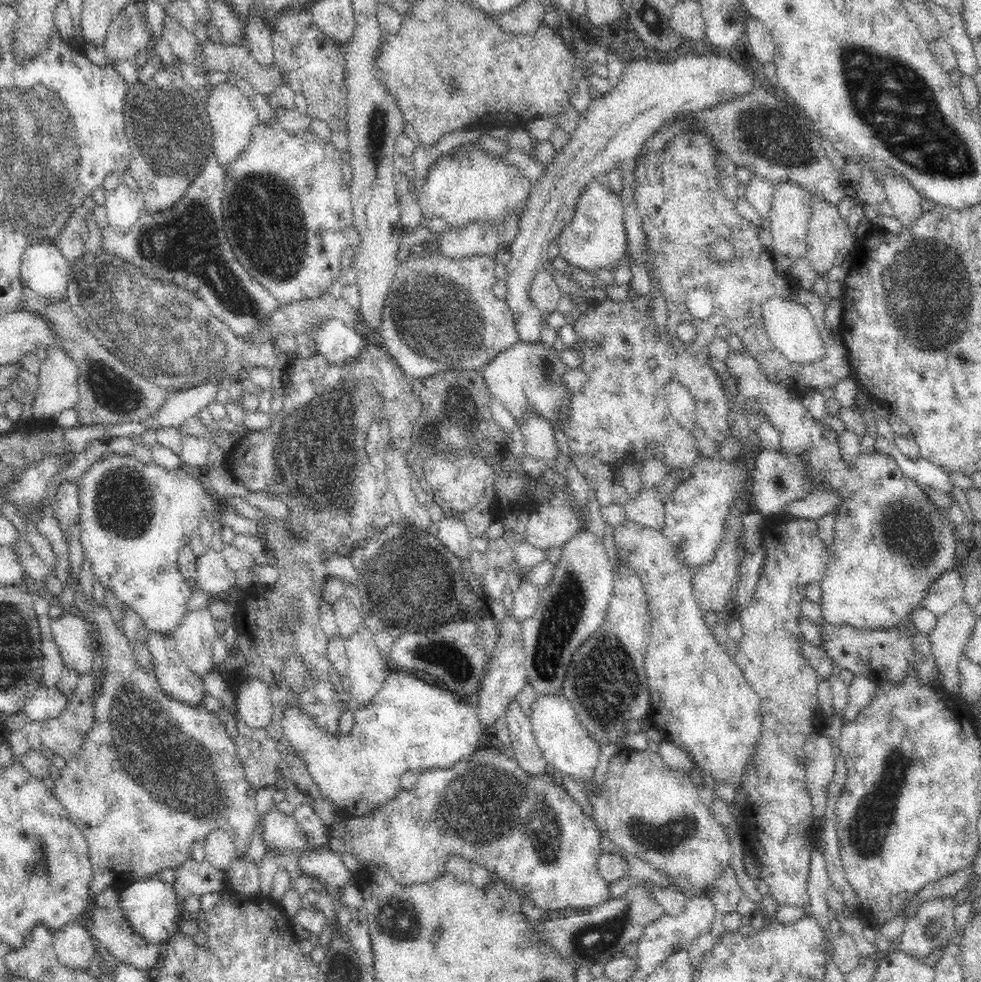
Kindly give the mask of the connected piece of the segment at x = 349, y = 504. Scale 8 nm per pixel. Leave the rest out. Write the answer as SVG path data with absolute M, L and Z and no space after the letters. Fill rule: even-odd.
M368 343L359 354L359 359L345 367L328 365L322 355L318 354L311 358L300 356L296 361L291 380L292 384L283 392L285 399L283 408L278 411L279 414L270 424L270 428L260 432L250 431L245 438L237 442L234 449L224 454L220 460L226 471L234 479L240 480L246 486L246 490L268 492L270 498L276 499L276 502L284 502L284 506L288 506L288 514L284 514L284 518L276 518L268 516L266 510L260 510L262 518L258 522L260 522L260 530L264 530L261 541L264 546L268 546L272 550L273 558L277 561L277 580L271 589L262 590L261 597L248 598L246 596L244 598L244 624L254 640L250 640L248 646L234 647L234 651L228 652L228 658L225 658L213 671L222 675L232 686L237 700L240 683L258 678L264 682L268 681L274 687L274 680L278 679L278 674L274 674L274 672L276 672L276 668L280 668L278 662L288 660L290 654L301 654L301 650L304 650L304 654L306 654L304 660L310 662L308 664L310 672L320 670L320 678L311 681L306 697L288 697L287 699L300 702L302 711L315 718L315 724L320 730L325 730L335 736L339 732L338 718L350 709L347 706L349 693L348 689L336 690L333 687L332 684L338 684L340 677L343 676L337 670L332 670L332 666L328 666L328 660L324 656L314 658L318 652L322 652L326 648L327 642L320 642L320 640L310 642L308 640L308 638L316 638L316 633L320 633L320 612L327 608L322 599L326 574L324 574L324 568L318 568L318 566L325 566L325 562L332 555L346 558L357 553L360 540L368 541L362 554L363 561L370 560L372 554L382 547L382 539L377 535L392 524L403 524L402 512L400 512L396 495L390 488L386 474L378 472L366 456L364 436L374 420L384 422L383 427L386 426L384 433L387 434L387 438L395 443L396 448L407 451L409 447L406 448L406 443L410 446L409 441L414 424L421 416L424 407L421 399L412 391L409 378L398 367L394 357L381 345ZM294 594L299 594L301 597L299 628L295 635L282 635L278 629L282 626L280 620L288 606L290 596L294 596Z

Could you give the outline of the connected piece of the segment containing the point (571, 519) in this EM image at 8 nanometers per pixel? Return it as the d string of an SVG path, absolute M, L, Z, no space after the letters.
M559 488L553 499L536 506L529 517L524 541L539 549L562 546L581 530L580 520Z

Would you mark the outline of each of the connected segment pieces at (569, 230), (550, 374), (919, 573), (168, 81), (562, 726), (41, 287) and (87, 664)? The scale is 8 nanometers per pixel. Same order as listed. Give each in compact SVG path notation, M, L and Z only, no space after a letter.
M595 180L589 182L584 189L578 198L578 203L576 203L573 217L562 230L560 230L560 234L556 238L557 242L560 243L558 256L572 264L572 266L581 268L582 270L594 270L596 272L598 272L599 269L613 270L621 263L622 256L627 253L622 198L620 194L616 194L616 192L613 192Z
M541 340L532 344L518 341L478 369L478 382L488 382L487 396L501 401L516 422L520 422L529 411L534 411L548 419L553 427L557 427L555 415L570 394L560 380L562 372L568 368L559 353L554 347L544 345Z
M730 350L728 358L723 360L726 371L729 376L735 379L737 382L737 391L744 397L745 400L758 400L762 410L766 413L771 424L780 432L780 449L778 452L785 458L799 458L805 462L805 468L807 468L807 474L804 475L804 481L810 485L810 493L816 492L832 492L838 495L838 504L832 508L831 511L836 511L836 526L834 532L834 542L828 548L827 567L825 570L824 578L819 582L821 587L821 614L826 623L831 626L853 626L854 628L888 631L896 628L901 629L904 625L910 624L913 610L924 609L923 602L927 597L928 589L940 578L941 574L944 574L947 570L956 568L956 536L955 536L955 524L948 522L948 515L934 506L934 502L926 496L926 490L924 490L924 484L920 484L911 478L904 476L902 470L898 467L898 463L894 457L886 455L881 451L876 452L864 452L862 449L860 456L855 459L854 463L846 463L844 457L842 457L842 449L838 444L838 434L834 432L831 426L826 425L824 422L815 424L814 417L804 407L804 404L796 396L790 394L789 389L780 385L774 384L768 380L768 377L763 372L762 366L759 364L759 360L755 359L749 352L744 350Z
M156 70L148 82L136 81L128 85L125 96L124 116L125 132L131 143L132 160L130 170L137 182L145 212L155 215L168 207L174 206L184 197L190 183L202 172L207 155L212 150L213 132L209 124L206 105L210 84L192 88L180 74L180 70Z
M562 693L537 695L536 700L532 702L530 722L532 723L532 732L534 733L536 744L539 746L547 764L552 764L554 770L569 774L576 781L592 781L596 766L599 763L598 757L601 753L602 742L591 737L588 730L584 728L584 725L577 717L574 707Z
M40 238L24 248L20 262L21 285L31 288L40 297L63 298L67 292L70 261L61 253L54 240Z
M70 608L51 621L52 638L60 651L64 668L79 677L89 674L92 669L96 638L90 629L88 621Z

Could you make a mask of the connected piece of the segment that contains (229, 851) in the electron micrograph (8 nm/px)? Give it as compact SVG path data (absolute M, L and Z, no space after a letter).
M222 829L212 831L204 843L206 861L210 862L212 867L226 870L240 856L231 836Z

